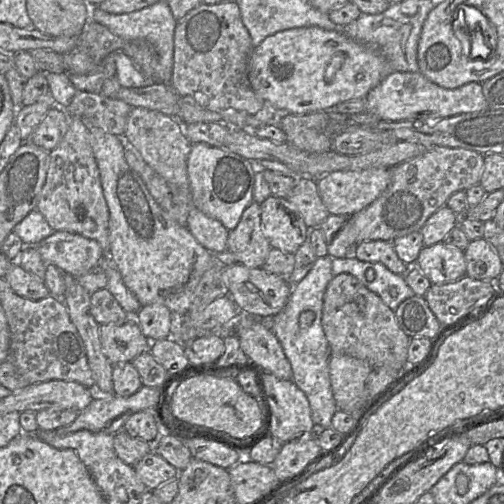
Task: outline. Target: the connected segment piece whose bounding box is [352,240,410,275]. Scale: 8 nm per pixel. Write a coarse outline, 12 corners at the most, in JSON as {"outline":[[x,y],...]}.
{"outline":[[364,241],[352,255],[378,262],[397,275],[410,266],[399,259],[392,242]]}

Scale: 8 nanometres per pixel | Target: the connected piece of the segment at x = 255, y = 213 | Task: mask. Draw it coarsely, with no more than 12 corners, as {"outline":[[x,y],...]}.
{"outline":[[253,201],[230,230],[237,263],[262,268],[270,249],[260,204]]}

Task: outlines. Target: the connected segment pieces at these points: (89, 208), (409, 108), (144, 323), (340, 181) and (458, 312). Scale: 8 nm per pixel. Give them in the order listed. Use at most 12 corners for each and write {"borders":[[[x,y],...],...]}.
{"borders":[[[67,114],[36,210],[110,258],[109,209],[87,126]],[[392,72],[366,96],[382,121],[435,121],[487,109],[482,83],[445,89]],[[164,305],[142,306],[134,317],[152,342],[174,333]],[[390,168],[316,179],[330,215],[352,216],[387,188]],[[464,275],[432,284],[423,296],[443,324],[496,291]]]}

